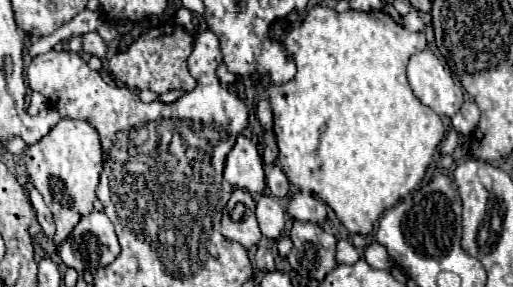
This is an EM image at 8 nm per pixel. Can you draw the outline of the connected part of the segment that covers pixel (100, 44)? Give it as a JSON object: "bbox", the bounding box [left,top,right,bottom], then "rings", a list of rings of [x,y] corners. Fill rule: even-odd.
{"bbox":[82,33,106,59],"rings":[[[86,33],[86,35],[82,35],[82,51],[88,55],[96,55],[96,57],[104,59],[106,43],[102,41],[102,37],[98,33]]]}

